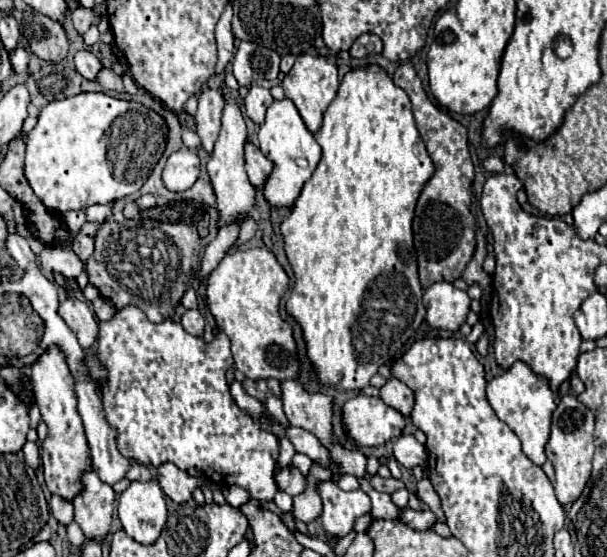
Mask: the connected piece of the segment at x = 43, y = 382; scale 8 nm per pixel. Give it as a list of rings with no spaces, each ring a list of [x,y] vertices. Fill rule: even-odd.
[[[49,349],[43,361],[31,365],[29,379],[31,379],[33,393],[37,397],[37,405],[41,409],[41,417],[49,427],[47,439],[41,445],[45,485],[53,495],[73,501],[85,489],[81,477],[83,473],[93,471],[93,461],[91,461],[87,435],[83,429],[83,421],[79,421],[79,413],[75,409],[75,393],[71,393],[71,373],[67,373],[63,353],[59,353],[59,349]]]

